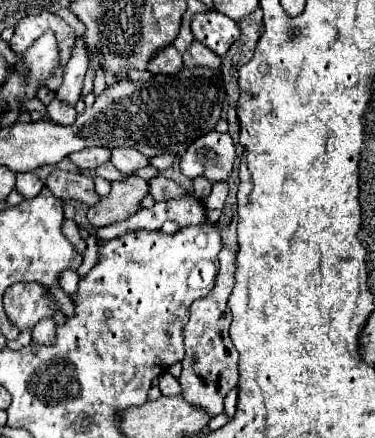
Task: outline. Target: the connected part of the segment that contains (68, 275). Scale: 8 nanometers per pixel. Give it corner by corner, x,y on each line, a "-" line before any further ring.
66,270
61,273
59,285
69,296
73,296
78,289
79,275
76,271

